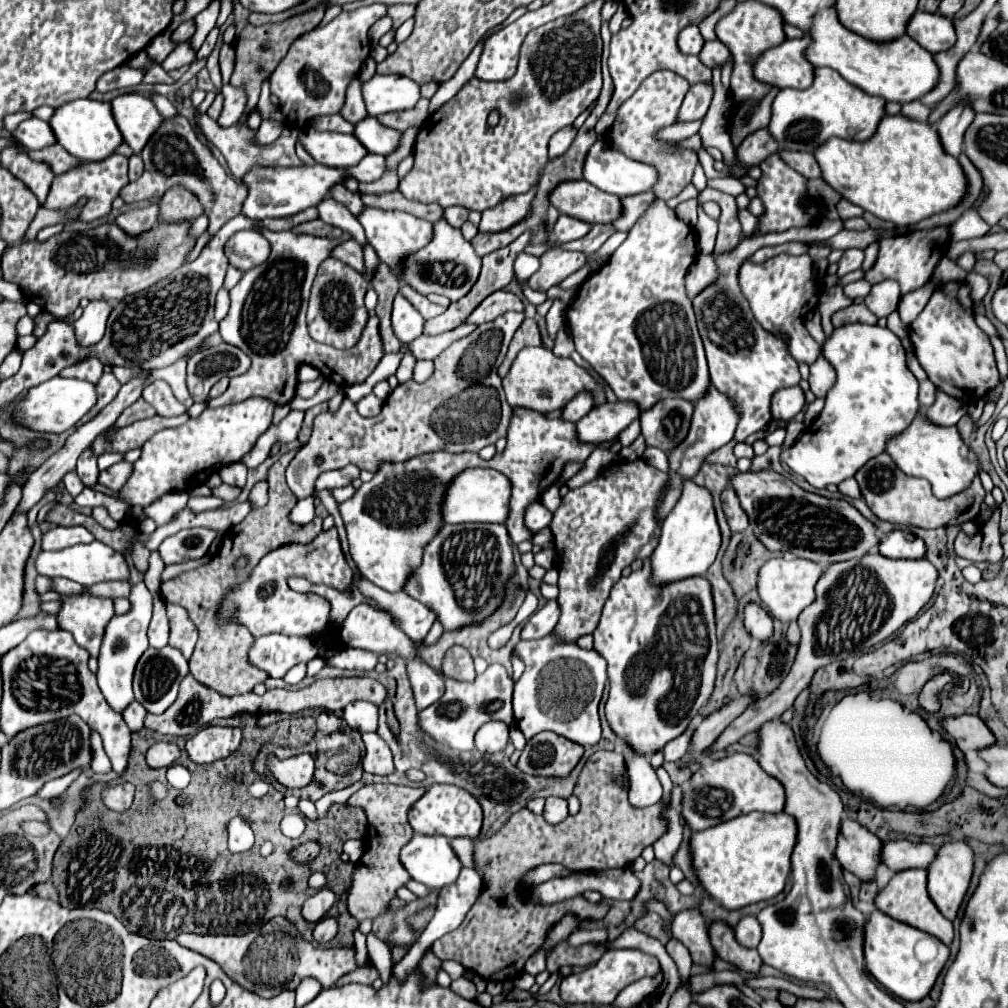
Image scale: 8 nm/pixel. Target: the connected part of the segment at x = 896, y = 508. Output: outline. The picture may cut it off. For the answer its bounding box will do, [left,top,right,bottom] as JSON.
[854,452,986,528]

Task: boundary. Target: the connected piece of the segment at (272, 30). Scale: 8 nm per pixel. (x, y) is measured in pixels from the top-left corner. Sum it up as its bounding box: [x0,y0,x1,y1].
[230,4,326,122]

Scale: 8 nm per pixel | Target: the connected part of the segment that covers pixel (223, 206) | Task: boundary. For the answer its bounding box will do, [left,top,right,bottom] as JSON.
[120,116,246,234]

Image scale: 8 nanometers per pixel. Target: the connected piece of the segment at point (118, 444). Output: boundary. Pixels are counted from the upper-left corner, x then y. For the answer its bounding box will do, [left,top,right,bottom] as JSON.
[92,414,188,456]

